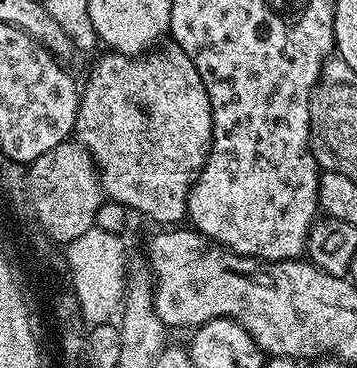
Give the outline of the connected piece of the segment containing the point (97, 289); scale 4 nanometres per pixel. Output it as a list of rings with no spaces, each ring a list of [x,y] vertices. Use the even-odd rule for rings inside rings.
[[[89,229],[77,239],[65,246],[66,262],[69,265],[70,281],[74,285],[74,293],[79,301],[82,319],[87,326],[104,325],[115,316],[122,304],[126,292],[126,245],[117,233]]]

